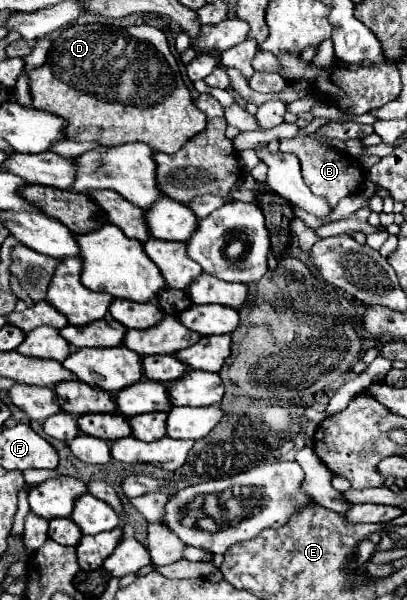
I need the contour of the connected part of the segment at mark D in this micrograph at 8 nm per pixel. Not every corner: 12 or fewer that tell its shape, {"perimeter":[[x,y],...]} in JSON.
{"perimeter":[[73,25],[31,71],[73,141],[207,127],[163,31]]}

